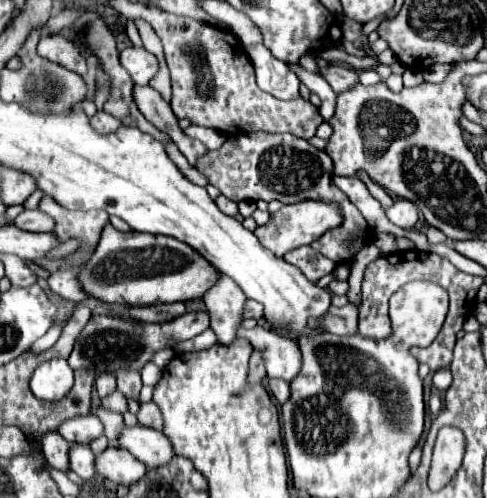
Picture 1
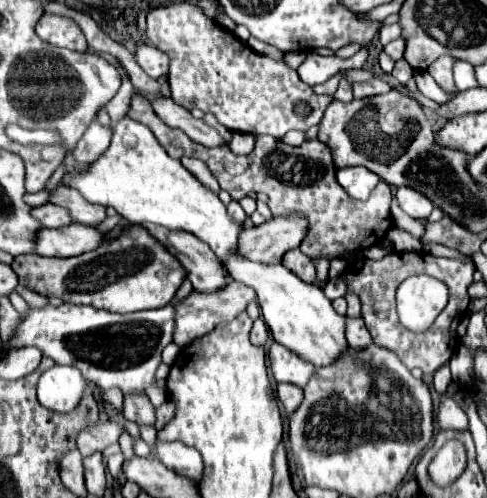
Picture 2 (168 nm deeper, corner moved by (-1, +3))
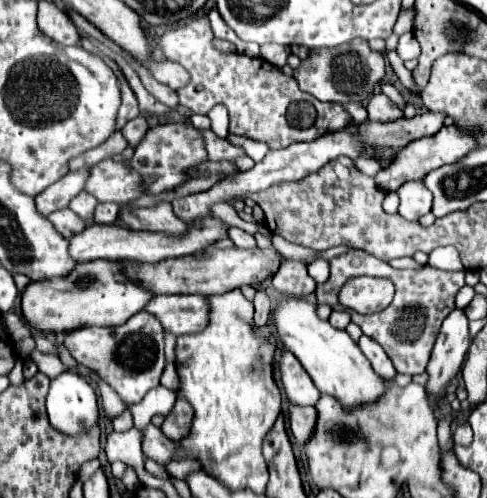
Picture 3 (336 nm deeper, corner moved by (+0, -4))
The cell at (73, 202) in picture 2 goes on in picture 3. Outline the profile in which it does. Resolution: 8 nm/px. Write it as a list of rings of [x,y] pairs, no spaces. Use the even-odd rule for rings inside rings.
[[[80,192],[80,194],[72,200],[70,208],[72,208],[74,212],[78,212],[78,216],[82,216],[82,220],[86,220],[86,222],[90,224],[90,222],[92,222],[92,212],[94,212],[96,204],[98,204],[98,200],[96,200],[94,196],[90,196],[88,192]]]

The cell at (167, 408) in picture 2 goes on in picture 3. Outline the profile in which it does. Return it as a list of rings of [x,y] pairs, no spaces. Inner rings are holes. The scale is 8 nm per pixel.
[[[178,398],[172,412],[164,418],[162,432],[174,442],[182,440],[182,436],[186,436],[186,432],[190,432],[192,418],[194,418],[194,408],[190,408],[190,404],[186,404],[186,400]]]

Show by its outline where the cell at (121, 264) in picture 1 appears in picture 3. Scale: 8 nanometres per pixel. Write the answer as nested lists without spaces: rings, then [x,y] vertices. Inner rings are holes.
[[[92,260],[78,264],[66,278],[30,282],[22,292],[22,316],[28,326],[48,334],[72,332],[82,326],[118,326],[140,312],[152,298],[148,290],[132,284],[118,272],[120,266],[112,260]]]

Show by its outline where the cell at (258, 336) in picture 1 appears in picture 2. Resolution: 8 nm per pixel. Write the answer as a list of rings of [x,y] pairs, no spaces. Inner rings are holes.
[[[273,343],[271,345],[271,371],[277,383],[293,383],[297,387],[303,387],[309,377],[313,375],[313,365],[303,361],[299,355],[289,351],[287,347]]]

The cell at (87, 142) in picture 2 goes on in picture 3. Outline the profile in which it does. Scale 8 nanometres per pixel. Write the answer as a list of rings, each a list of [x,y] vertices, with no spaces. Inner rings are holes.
[[[82,168],[78,172],[70,172],[66,174],[62,180],[58,180],[56,184],[48,186],[44,192],[40,192],[34,200],[36,200],[36,208],[38,208],[38,214],[42,216],[48,216],[52,214],[54,210],[62,210],[62,208],[68,208],[70,206],[70,200],[82,192],[84,188],[84,182],[86,182],[86,176],[88,176],[88,168]]]

